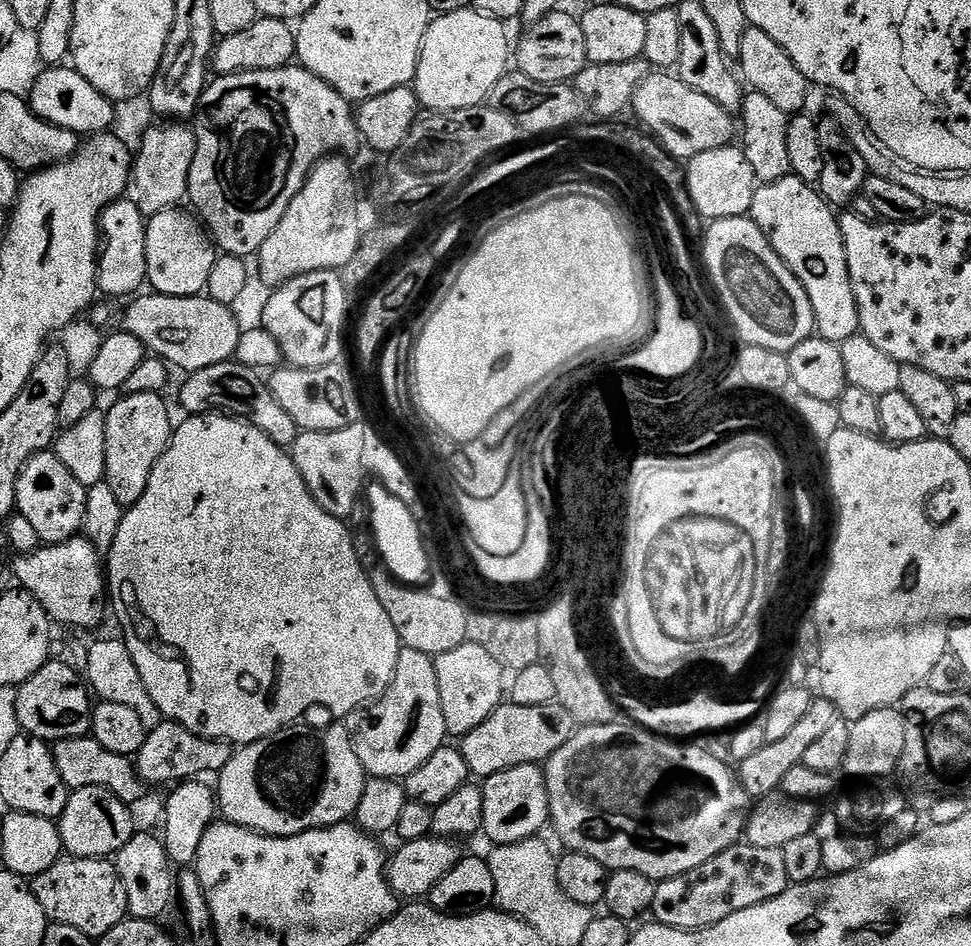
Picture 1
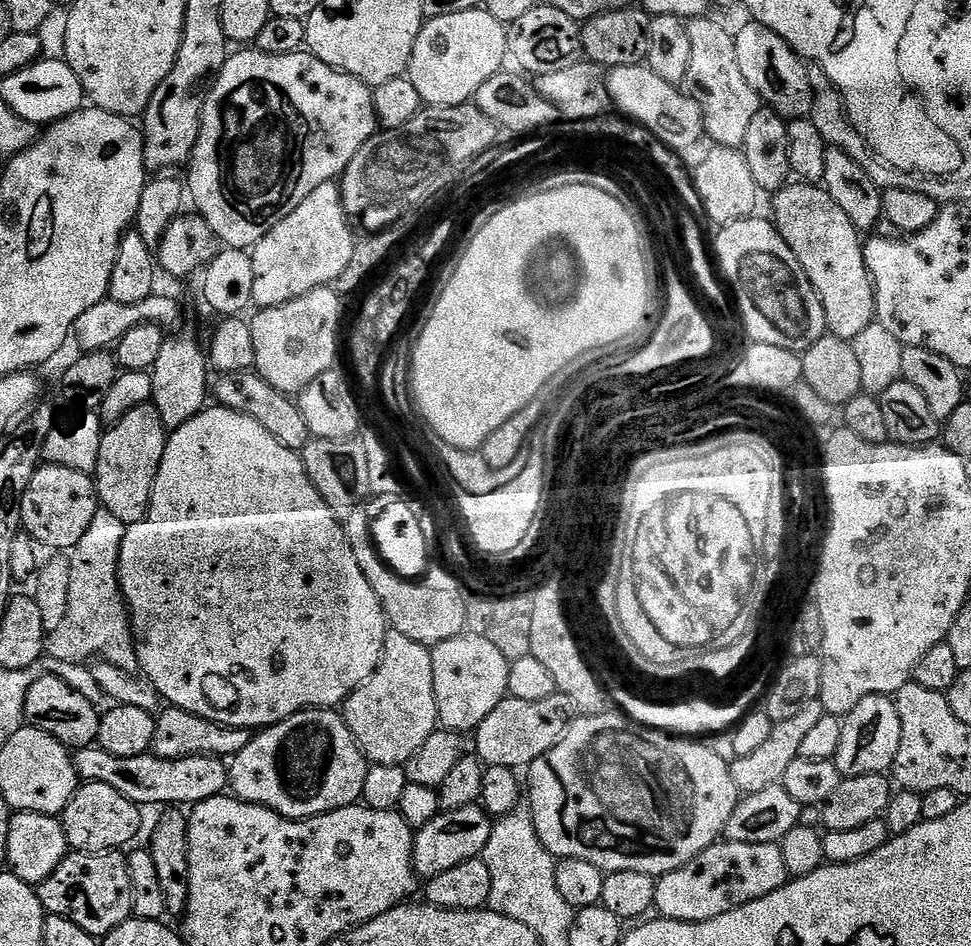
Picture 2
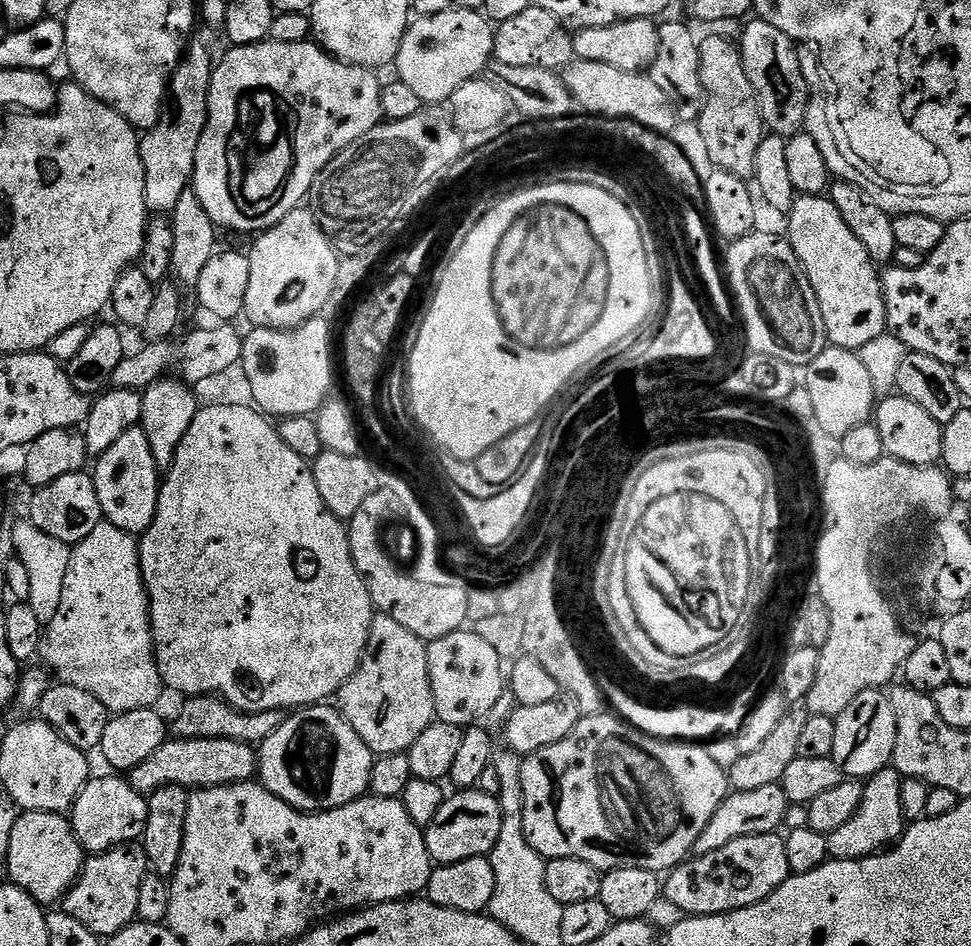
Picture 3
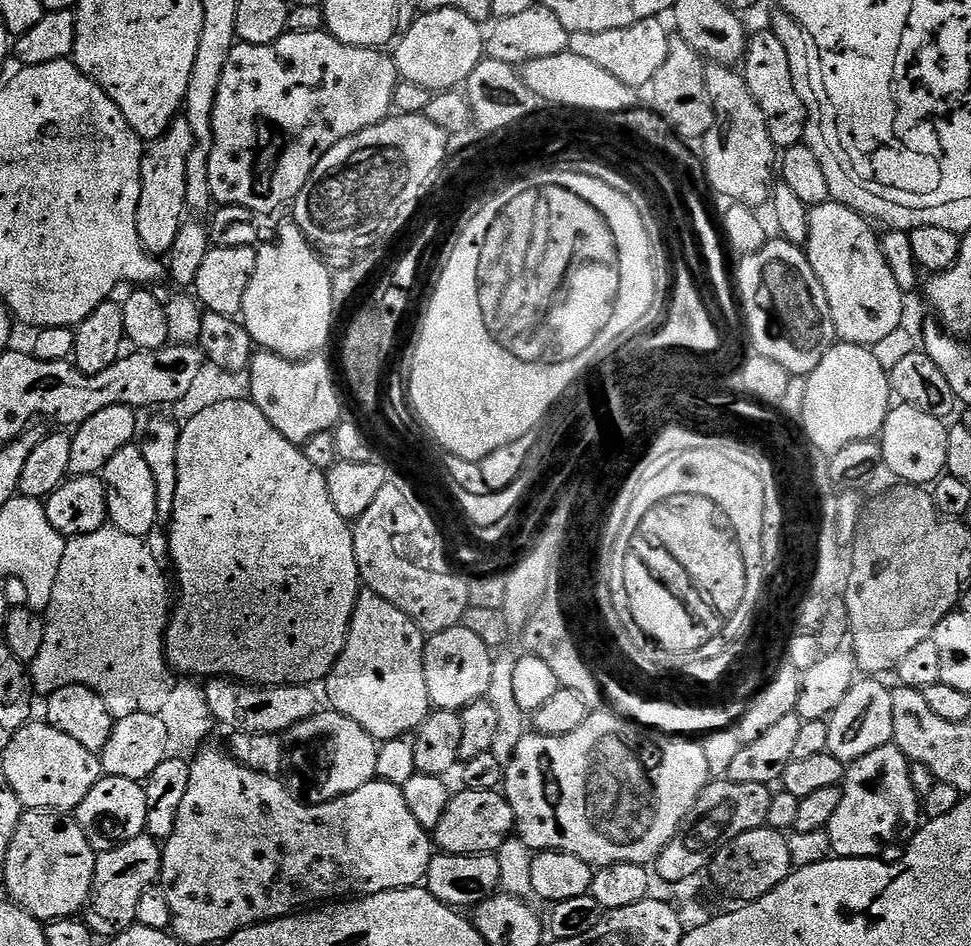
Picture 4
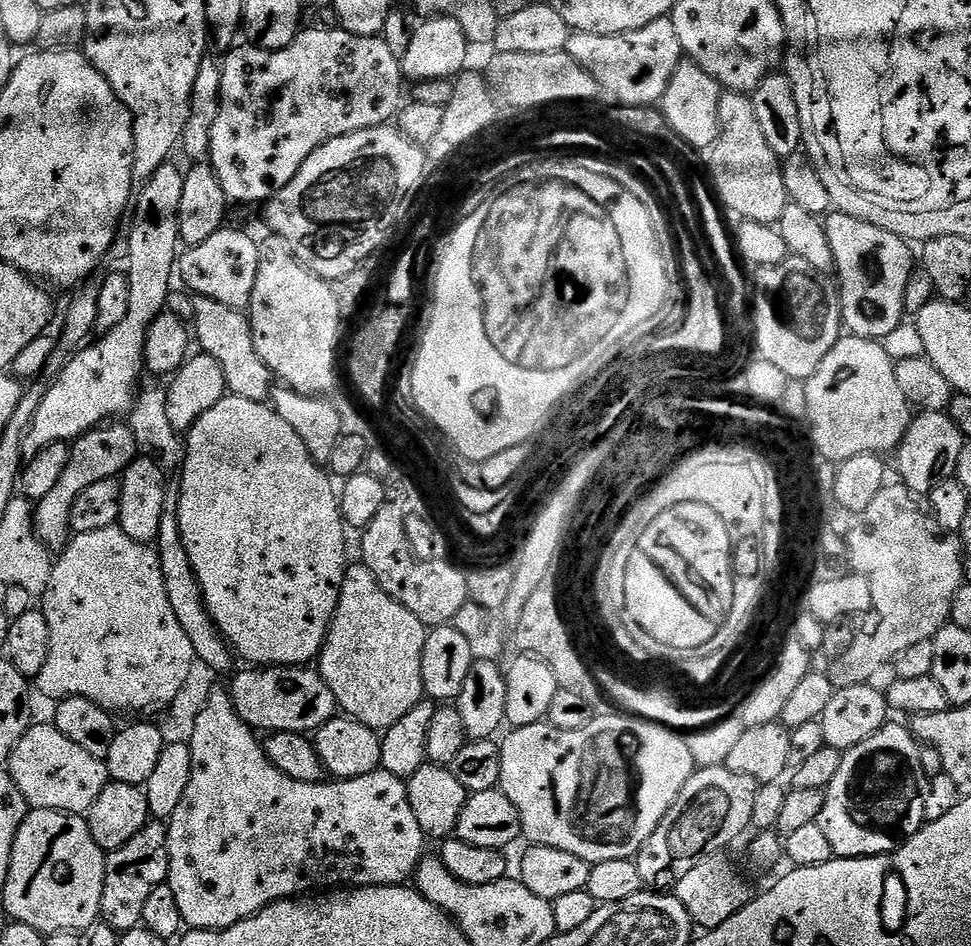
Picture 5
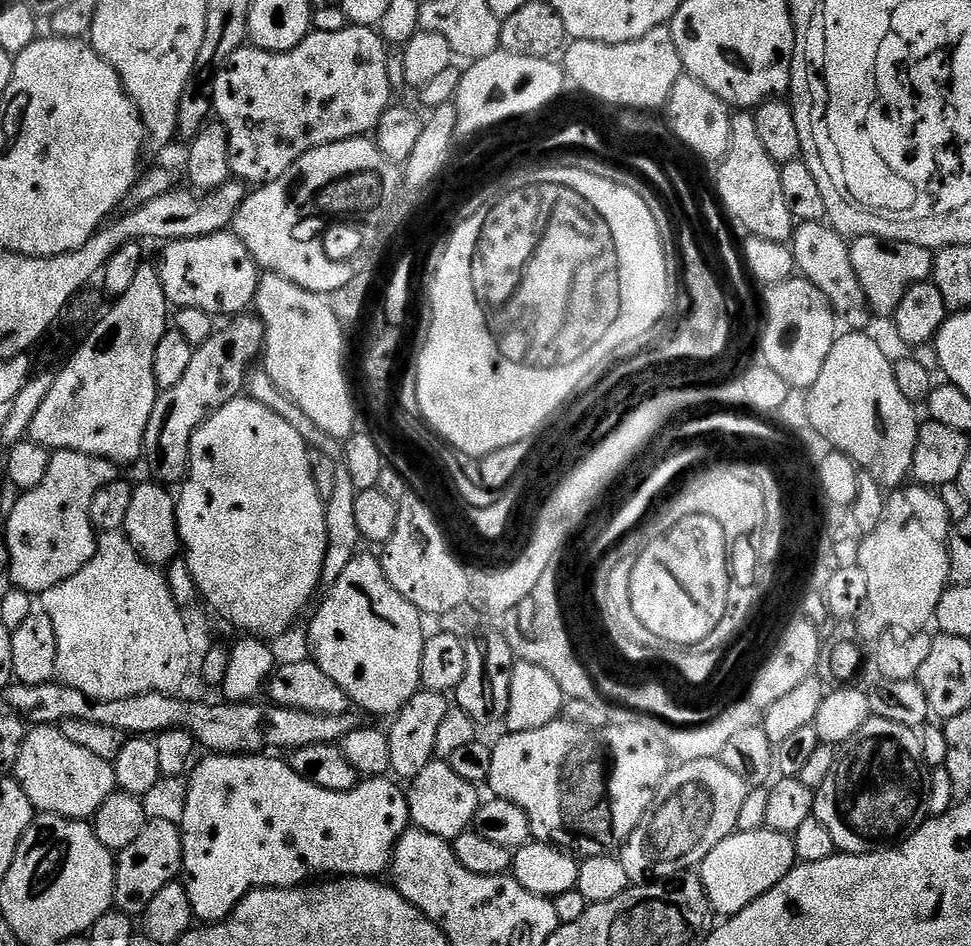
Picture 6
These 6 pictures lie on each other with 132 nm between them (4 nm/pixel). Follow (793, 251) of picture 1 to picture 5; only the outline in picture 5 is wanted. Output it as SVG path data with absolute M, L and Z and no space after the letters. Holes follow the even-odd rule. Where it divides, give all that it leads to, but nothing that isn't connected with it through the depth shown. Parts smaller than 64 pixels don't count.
M839 210L827 217L824 229L832 251L834 276L840 279L838 295L843 327L863 340L883 341L906 320L904 295L914 271L914 252L908 249L909 241L874 226L871 220Z

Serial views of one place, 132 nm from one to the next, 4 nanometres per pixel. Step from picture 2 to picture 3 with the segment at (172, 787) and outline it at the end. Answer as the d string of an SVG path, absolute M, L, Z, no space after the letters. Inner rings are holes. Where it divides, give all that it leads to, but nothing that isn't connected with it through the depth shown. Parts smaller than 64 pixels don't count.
M169 738L165 740L154 754L142 766L134 766L132 771L127 773L126 779L134 790L150 794L167 784L176 784L179 788L189 790L199 790L201 788L217 788L227 784L246 784L255 781L258 776L258 752L253 745L243 744L240 740L230 738L190 738L181 740L179 738Z

